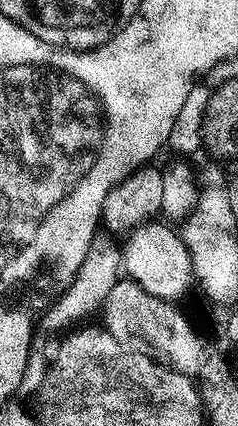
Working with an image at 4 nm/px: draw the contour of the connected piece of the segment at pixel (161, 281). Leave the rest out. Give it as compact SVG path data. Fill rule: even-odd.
M147 221L125 236L126 243L121 248L121 266L125 274L149 294L169 301L178 298L189 289L194 279L194 266L190 260L190 250L181 234L173 231L165 222Z

